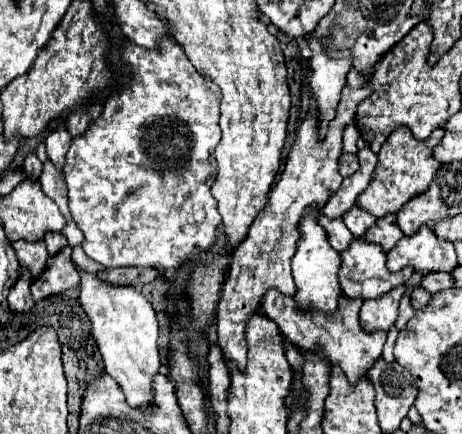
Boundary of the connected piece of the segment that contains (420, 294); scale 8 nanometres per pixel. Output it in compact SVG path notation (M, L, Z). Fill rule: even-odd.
M414 288L412 294L410 294L410 300L412 300L412 308L418 310L418 308L422 308L422 306L428 304L430 294L428 294L424 288Z

